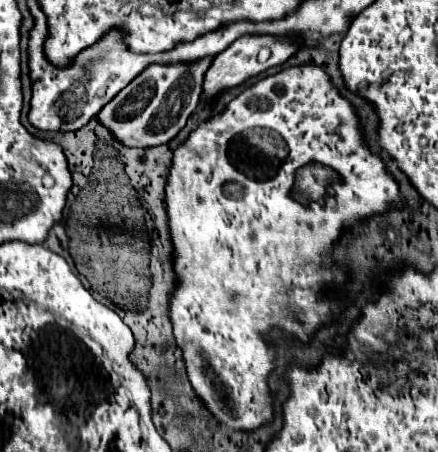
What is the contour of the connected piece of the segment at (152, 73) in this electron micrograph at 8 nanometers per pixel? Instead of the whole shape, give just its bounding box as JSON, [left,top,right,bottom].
[99,57,213,147]

